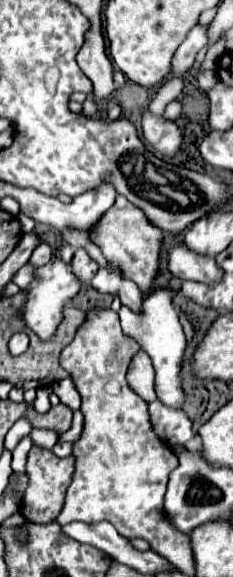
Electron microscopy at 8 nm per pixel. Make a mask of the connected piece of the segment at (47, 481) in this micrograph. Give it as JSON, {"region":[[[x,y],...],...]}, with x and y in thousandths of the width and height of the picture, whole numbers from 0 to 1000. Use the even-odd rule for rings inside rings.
{"region":[[[137,773],[129,787],[120,787],[120,801],[112,801],[112,821],[120,821],[120,846],[94,860],[94,877],[86,877],[86,891],[146,908],[206,908],[232,905],[240,894],[258,891],[266,877],[275,877],[275,860],[283,860],[283,846],[300,842],[300,832],[318,825],[318,790],[292,794],[249,794],[223,780],[172,776],[172,773]]]}

